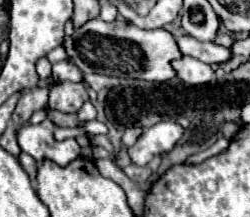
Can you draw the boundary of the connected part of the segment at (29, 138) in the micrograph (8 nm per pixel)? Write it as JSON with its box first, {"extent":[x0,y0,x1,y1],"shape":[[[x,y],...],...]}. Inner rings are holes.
{"extent":[17,119,79,167],"shape":[[[45,119],[39,125],[23,125],[17,131],[17,141],[25,153],[35,157],[37,161],[53,161],[61,167],[67,167],[73,159],[79,157],[79,143],[75,139],[57,141],[53,137],[55,125]]]}

